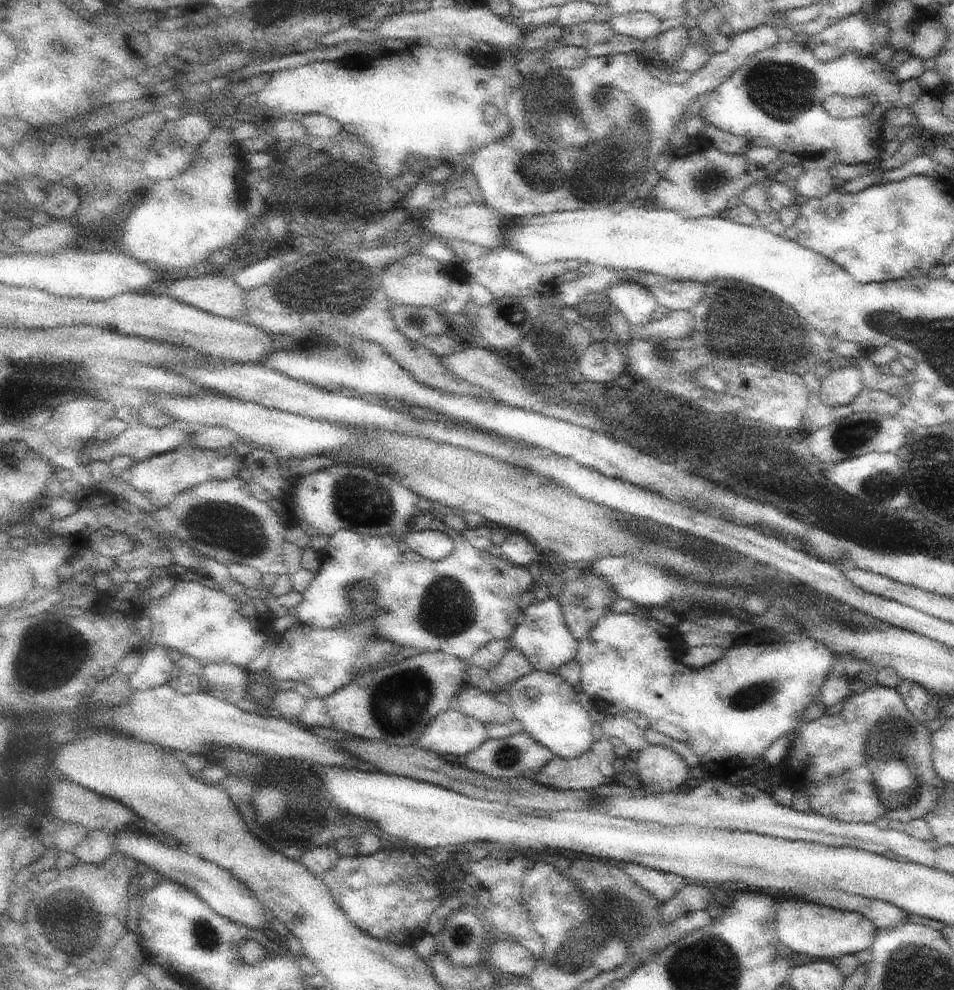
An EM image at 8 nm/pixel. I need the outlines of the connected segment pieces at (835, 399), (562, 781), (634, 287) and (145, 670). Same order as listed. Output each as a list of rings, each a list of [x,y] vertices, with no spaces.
[[[838,365],[821,378],[820,398],[829,407],[852,406],[864,390],[860,365]]]
[[[602,736],[601,739],[595,740],[592,746],[589,746],[588,750],[585,750],[584,754],[579,757],[567,759],[555,756],[546,766],[542,767],[542,770],[532,780],[561,791],[564,789],[594,791],[599,786],[610,784],[619,779],[619,774],[614,770],[616,758],[618,758],[617,747],[612,745],[606,736]]]
[[[624,277],[610,285],[606,293],[630,325],[643,325],[654,319],[659,303],[644,283]]]
[[[154,646],[144,656],[134,673],[129,676],[132,691],[145,691],[166,684],[176,663],[170,659],[166,646]]]

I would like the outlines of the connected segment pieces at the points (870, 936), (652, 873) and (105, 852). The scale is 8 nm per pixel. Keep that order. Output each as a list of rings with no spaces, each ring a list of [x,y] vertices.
[[[800,897],[783,898],[779,901],[776,917],[776,934],[780,941],[795,953],[805,954],[815,960],[834,962],[842,955],[858,954],[871,948],[878,929],[862,914],[845,911]]]
[[[627,862],[621,863],[621,866],[626,870],[626,874],[630,874],[640,886],[653,894],[653,898],[658,898],[662,903],[672,898],[673,894],[688,882],[680,875],[656,870],[640,863]]]
[[[89,829],[86,838],[74,849],[73,854],[82,862],[100,864],[106,862],[114,851],[114,835],[103,830]]]

